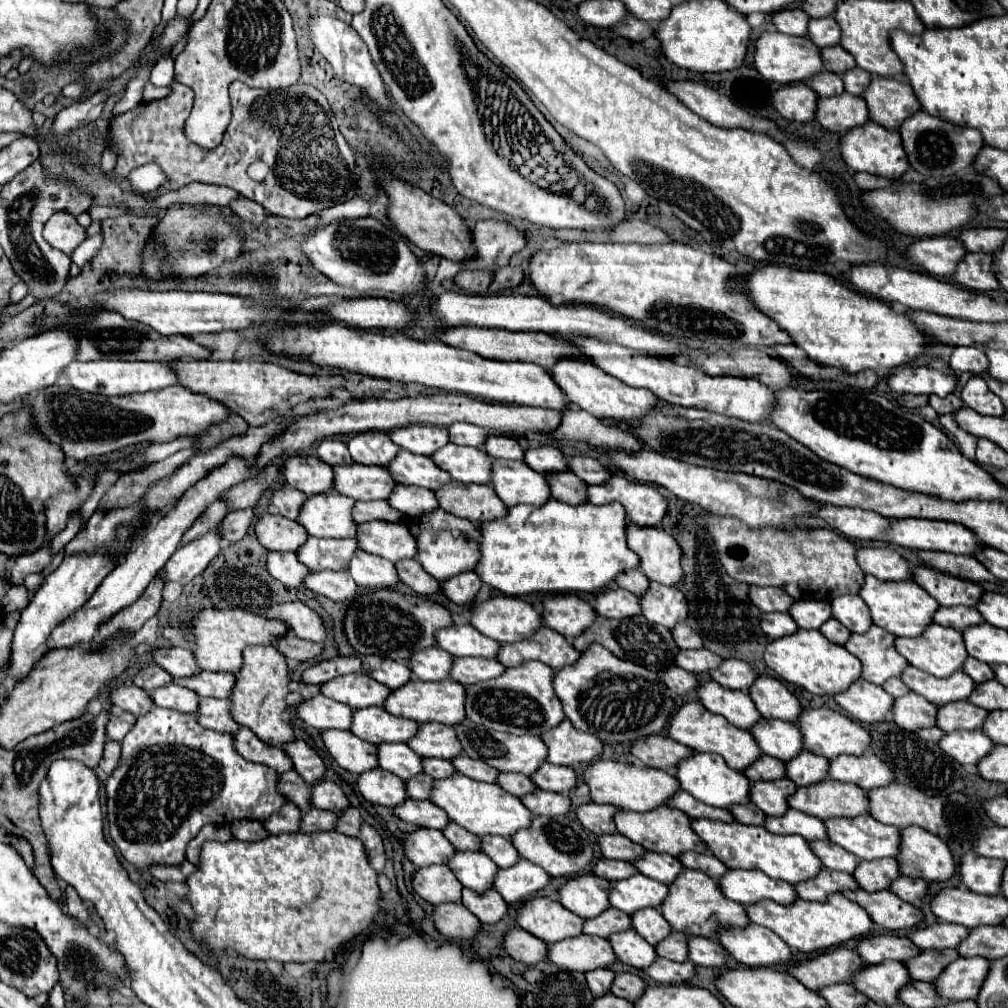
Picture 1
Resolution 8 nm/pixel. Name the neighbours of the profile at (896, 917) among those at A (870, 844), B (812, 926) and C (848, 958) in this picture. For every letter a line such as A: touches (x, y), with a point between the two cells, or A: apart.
A: apart
B: touches (860, 906)
C: apart

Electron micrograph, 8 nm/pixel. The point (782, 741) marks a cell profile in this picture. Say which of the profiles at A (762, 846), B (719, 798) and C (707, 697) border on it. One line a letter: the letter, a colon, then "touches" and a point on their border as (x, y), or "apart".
A: apart
B: apart
C: touches (754, 723)

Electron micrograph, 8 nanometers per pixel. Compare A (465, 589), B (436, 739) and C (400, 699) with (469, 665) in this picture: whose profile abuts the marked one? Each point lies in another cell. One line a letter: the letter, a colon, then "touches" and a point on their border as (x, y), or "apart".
A: apart
B: apart
C: touches (456, 681)

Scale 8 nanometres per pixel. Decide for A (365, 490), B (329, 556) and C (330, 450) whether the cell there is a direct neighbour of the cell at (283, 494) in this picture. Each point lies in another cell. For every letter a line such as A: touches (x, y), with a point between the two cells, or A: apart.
A: apart
B: apart
C: apart

